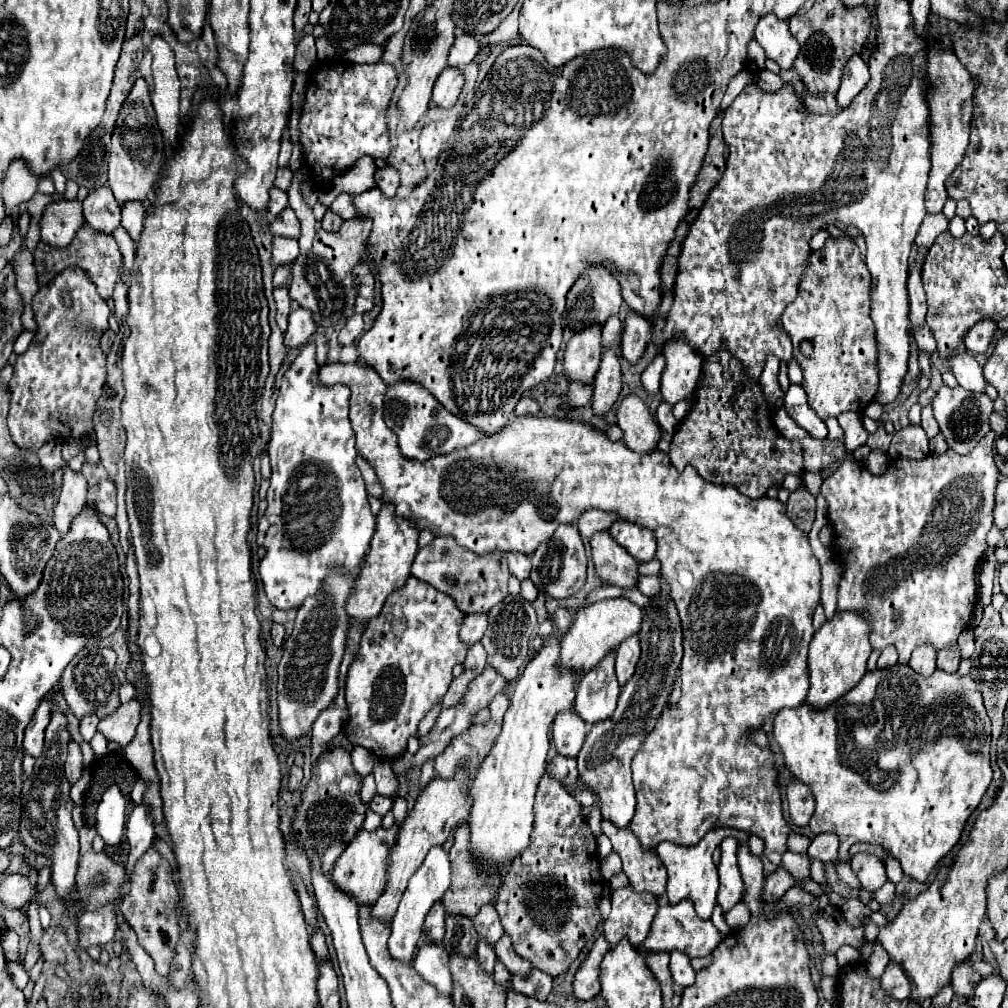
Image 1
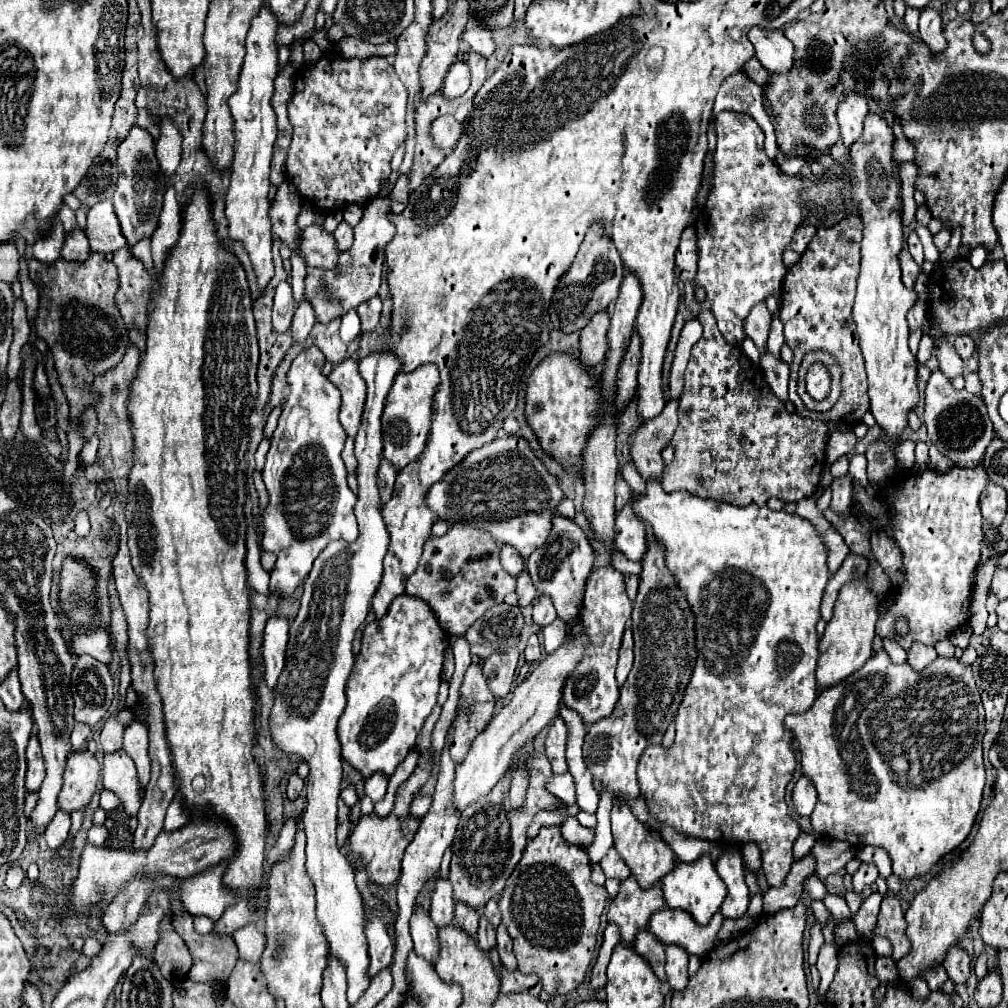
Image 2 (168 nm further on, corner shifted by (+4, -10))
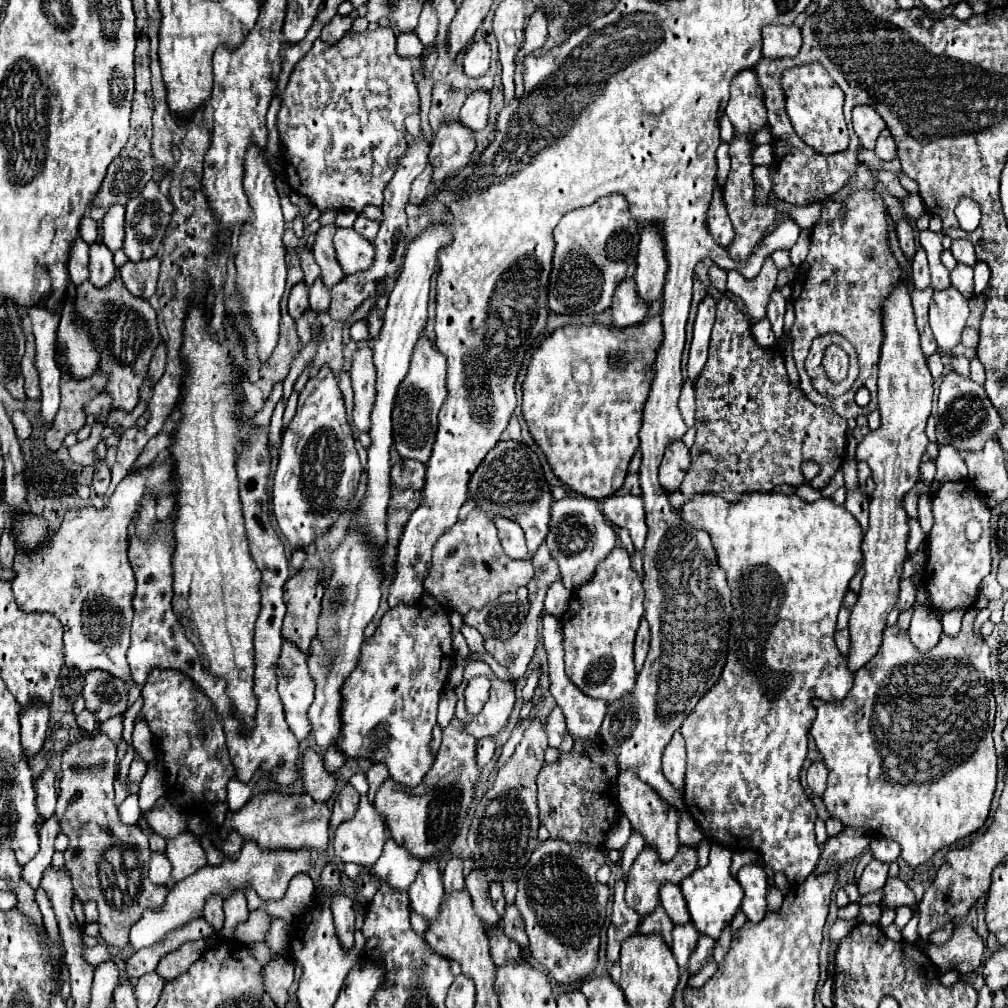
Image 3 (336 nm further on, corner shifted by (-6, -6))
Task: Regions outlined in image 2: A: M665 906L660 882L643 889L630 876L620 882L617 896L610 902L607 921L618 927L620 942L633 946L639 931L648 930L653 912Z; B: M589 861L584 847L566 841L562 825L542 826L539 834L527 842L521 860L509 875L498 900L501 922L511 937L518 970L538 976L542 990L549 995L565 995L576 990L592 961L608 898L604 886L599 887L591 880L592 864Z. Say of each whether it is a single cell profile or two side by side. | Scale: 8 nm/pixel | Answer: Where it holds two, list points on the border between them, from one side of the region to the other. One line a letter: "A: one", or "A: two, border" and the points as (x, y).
A: one
B: one

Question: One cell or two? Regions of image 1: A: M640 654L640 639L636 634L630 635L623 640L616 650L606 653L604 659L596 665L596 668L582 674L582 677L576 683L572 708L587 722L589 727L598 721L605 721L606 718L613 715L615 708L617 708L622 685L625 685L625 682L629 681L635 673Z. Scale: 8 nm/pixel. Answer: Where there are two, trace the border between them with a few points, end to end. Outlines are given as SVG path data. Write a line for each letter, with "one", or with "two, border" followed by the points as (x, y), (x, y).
A: two, border (616, 650), (614, 671), (617, 682), (621, 686)

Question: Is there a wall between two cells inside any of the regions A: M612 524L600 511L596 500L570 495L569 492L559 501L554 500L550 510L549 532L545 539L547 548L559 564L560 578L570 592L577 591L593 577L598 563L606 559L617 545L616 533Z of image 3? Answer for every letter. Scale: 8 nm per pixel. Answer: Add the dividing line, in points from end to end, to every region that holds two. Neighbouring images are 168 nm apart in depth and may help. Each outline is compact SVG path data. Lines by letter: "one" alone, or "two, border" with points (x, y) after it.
A: one

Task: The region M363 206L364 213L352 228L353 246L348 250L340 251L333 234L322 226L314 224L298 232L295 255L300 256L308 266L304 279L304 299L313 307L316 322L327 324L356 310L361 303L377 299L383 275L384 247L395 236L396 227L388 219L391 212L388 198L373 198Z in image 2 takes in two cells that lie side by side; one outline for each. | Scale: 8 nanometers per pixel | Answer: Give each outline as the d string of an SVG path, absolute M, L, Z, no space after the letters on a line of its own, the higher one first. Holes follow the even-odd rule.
M388 198L366 202L359 223L353 227L354 242L350 249L340 251L335 266L326 269L308 266L304 279L304 299L311 304L316 322L327 324L345 313L356 310L361 303L377 299L384 265L384 247L395 236L396 227L388 219L391 212Z
M310 225L298 232L295 255L300 256L307 266L330 269L337 263L339 252L333 234L325 231L322 226Z

